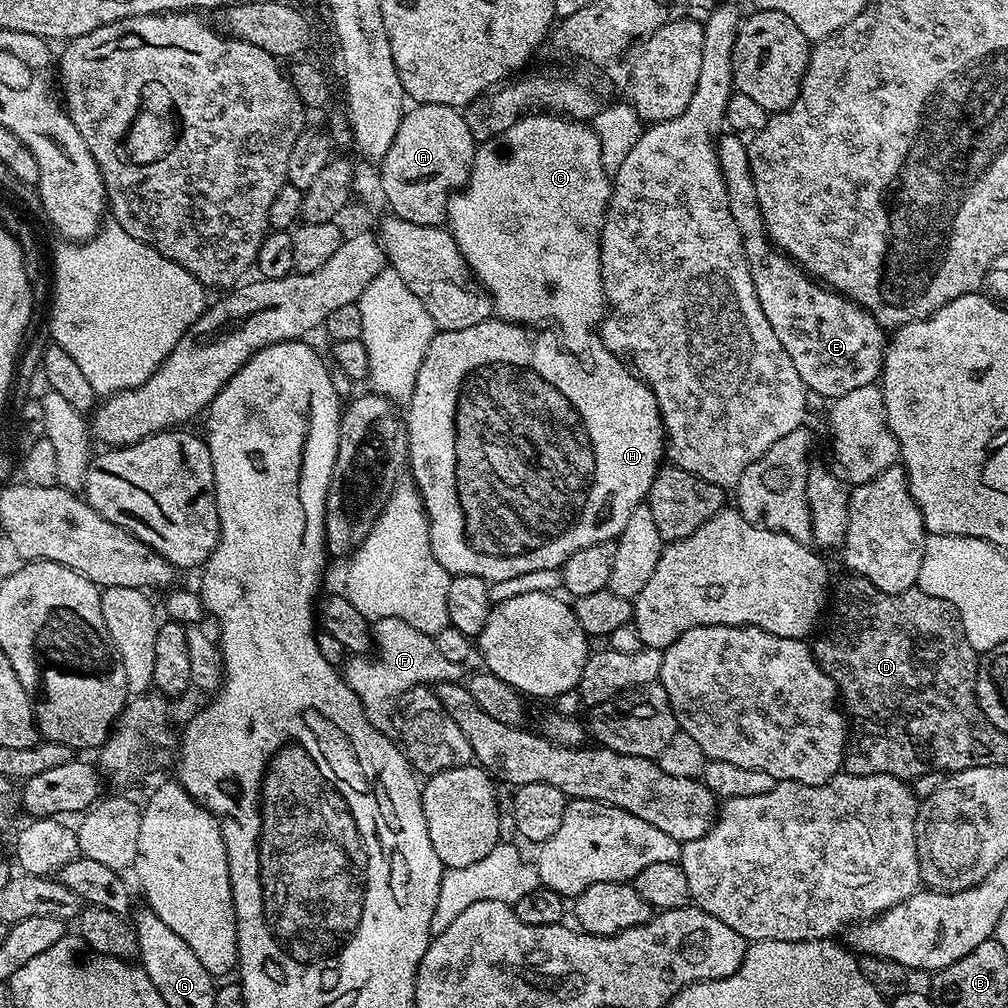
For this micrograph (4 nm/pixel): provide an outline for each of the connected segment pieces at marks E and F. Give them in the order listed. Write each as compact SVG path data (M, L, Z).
M727 135L719 137L718 151L730 214L742 238L746 266L750 266L754 294L758 294L758 306L762 306L762 314L766 314L766 322L770 322L778 342L782 342L782 350L790 354L790 362L794 362L798 378L802 378L809 393L816 395L817 392L829 398L877 383L884 366L885 329L859 304L844 299L840 293L809 276L786 253L774 247L758 206L758 190L754 190L748 145L739 135Z
M382 618L375 621L372 624L372 639L375 651L380 651L380 660L377 661L368 654L353 655L343 665L342 675L350 690L354 690L354 694L362 702L367 720L375 728L388 730L393 727L398 698L406 690L463 677L463 665L447 661L439 651L435 637L422 634L414 626L410 626L410 622L402 622L402 618Z

